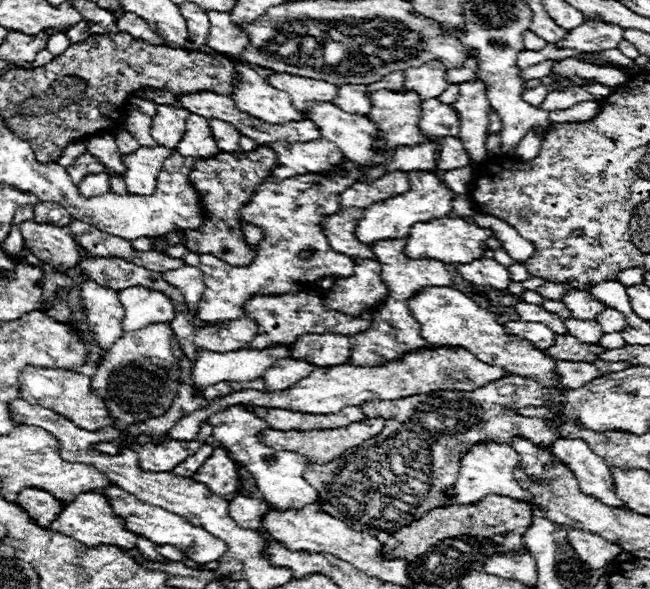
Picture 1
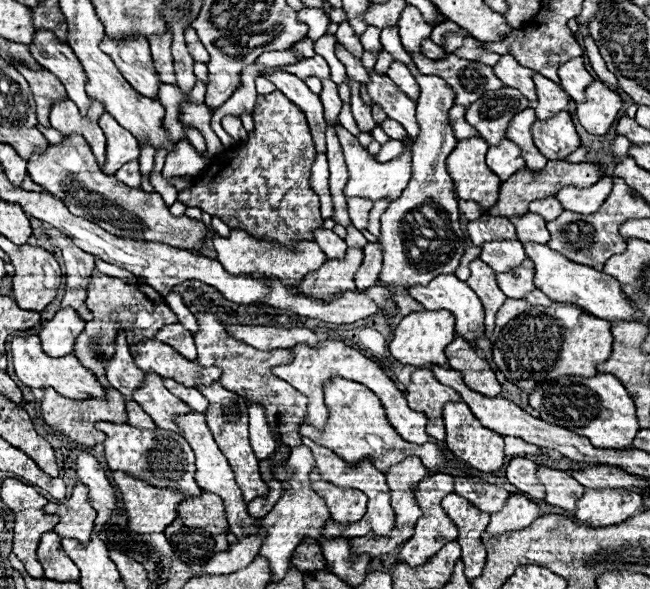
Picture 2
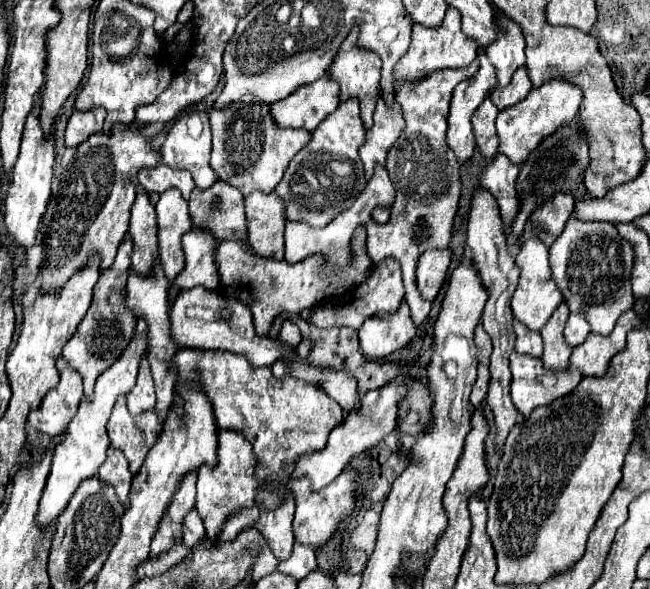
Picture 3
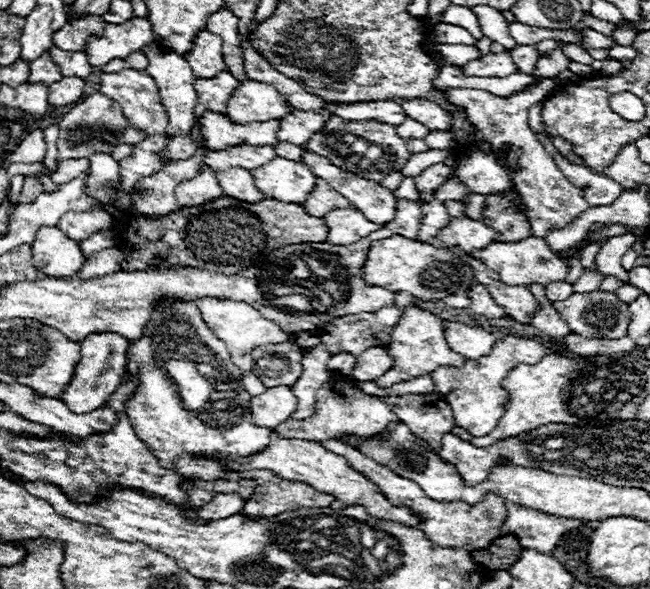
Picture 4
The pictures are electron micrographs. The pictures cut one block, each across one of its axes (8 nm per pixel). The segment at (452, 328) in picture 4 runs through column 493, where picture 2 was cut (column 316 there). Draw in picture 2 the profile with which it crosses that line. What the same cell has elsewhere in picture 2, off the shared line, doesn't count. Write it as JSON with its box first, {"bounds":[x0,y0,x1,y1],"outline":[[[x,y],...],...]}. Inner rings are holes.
{"bounds":[228,326,318,350],"outline":[[[228,326],[228,332],[256,350],[294,348],[296,344],[318,346],[318,336],[308,328],[276,328],[276,326]]]}

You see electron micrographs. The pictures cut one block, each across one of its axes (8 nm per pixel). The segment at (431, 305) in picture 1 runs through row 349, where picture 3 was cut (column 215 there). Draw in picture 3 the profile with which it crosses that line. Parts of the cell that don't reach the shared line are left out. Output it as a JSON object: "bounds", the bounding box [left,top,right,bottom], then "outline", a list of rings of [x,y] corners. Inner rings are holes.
{"bounds":[196,430,258,538],"outline":[[[218,430],[218,464],[200,466],[196,496],[196,510],[210,538],[216,538],[220,534],[222,524],[234,510],[240,510],[242,506],[250,506],[250,502],[254,502],[254,490],[258,488],[258,482],[254,482],[254,466],[256,458],[244,434],[238,434],[236,430]]]}

